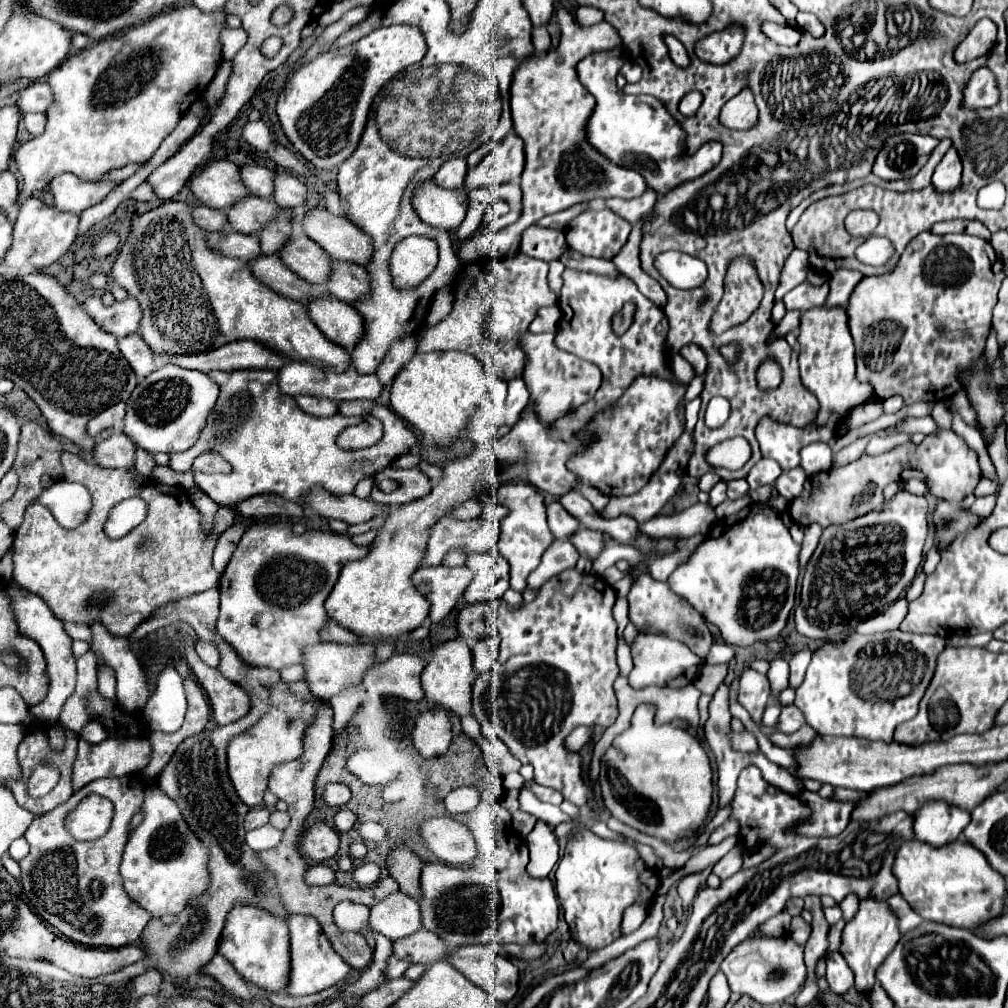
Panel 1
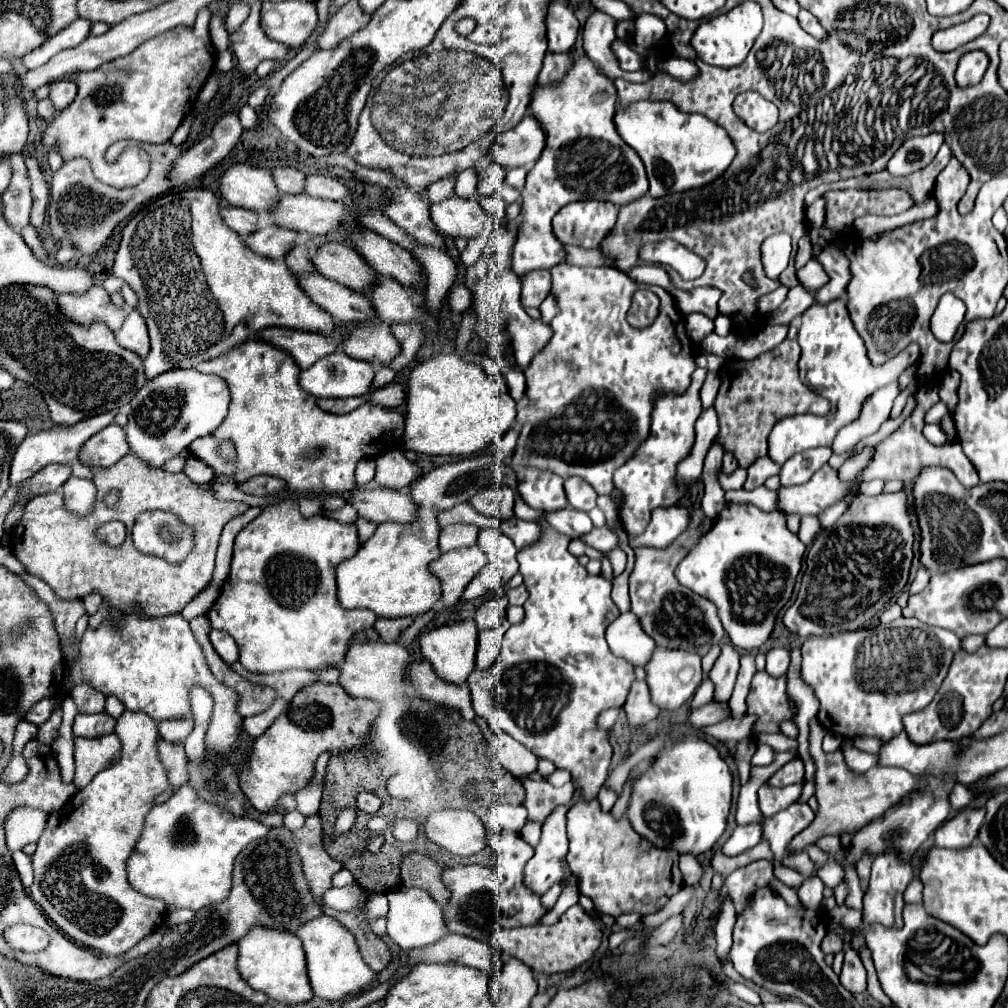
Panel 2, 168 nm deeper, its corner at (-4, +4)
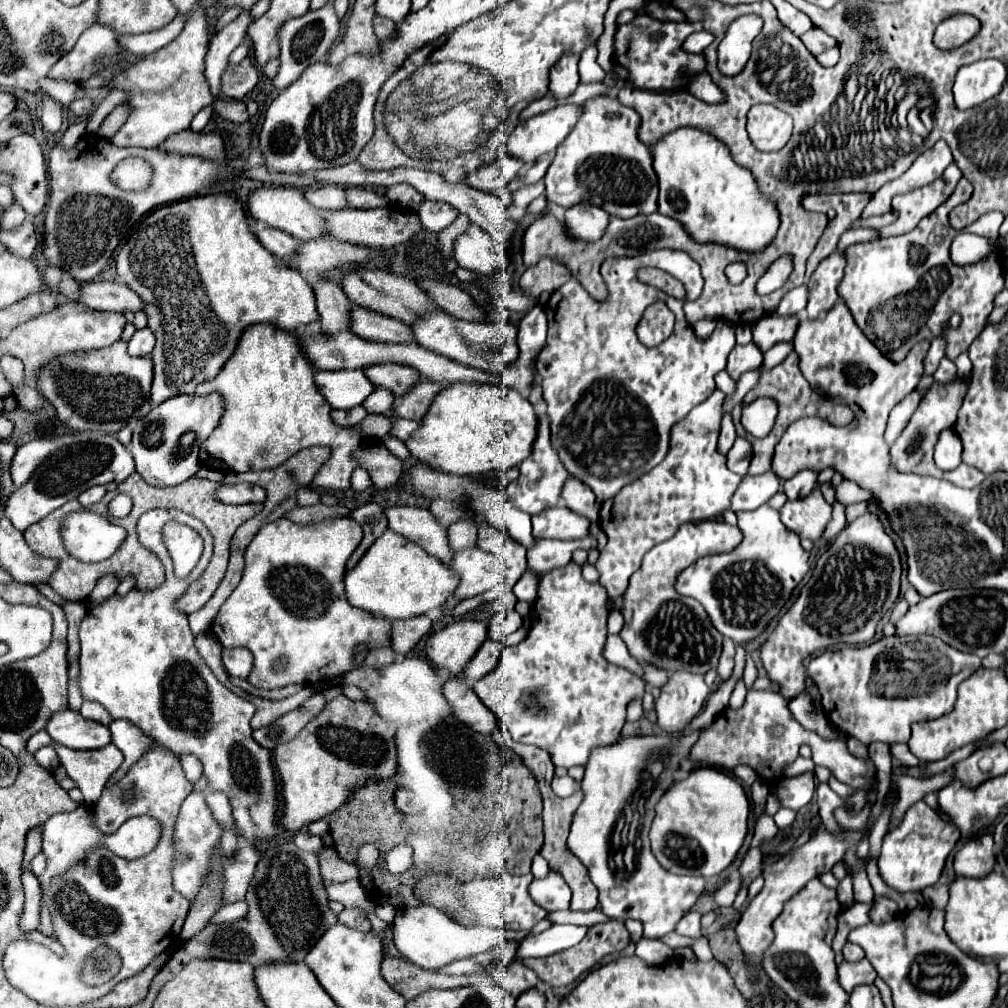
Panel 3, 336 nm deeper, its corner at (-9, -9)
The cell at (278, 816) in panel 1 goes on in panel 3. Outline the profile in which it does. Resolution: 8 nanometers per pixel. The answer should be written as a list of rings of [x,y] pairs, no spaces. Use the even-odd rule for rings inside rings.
[[[301,829],[301,831],[297,831],[297,833],[295,833],[293,843],[295,843],[299,849],[309,851],[309,853],[317,853],[317,851],[321,849],[321,845],[323,845],[321,837],[311,835],[311,833],[309,833],[309,831],[305,831],[305,829]]]

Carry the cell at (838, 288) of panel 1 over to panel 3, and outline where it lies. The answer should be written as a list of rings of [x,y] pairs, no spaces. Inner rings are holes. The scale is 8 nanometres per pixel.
[[[833,253],[815,269],[809,279],[809,303],[807,315],[809,319],[817,319],[821,313],[827,313],[839,299],[837,287],[843,279],[845,257],[843,253]]]

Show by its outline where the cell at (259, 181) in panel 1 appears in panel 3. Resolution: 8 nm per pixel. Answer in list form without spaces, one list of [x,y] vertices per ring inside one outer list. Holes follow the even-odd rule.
[[[323,185],[323,187],[313,187],[305,191],[305,199],[315,207],[315,209],[343,209],[345,207],[345,197],[343,189],[337,185]]]

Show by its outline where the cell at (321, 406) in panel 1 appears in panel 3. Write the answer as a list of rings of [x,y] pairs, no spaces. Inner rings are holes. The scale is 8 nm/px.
[[[363,407],[349,409],[349,411],[331,411],[333,423],[337,423],[337,425],[341,425],[341,427],[353,427],[353,425],[359,425],[365,417],[367,417],[367,411],[365,411]]]

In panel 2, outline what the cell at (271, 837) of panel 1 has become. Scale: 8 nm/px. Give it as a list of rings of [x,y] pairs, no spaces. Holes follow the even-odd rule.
[[[184,784],[168,802],[154,806],[146,816],[142,838],[128,858],[128,880],[138,892],[162,898],[168,910],[200,910],[228,897],[236,856],[252,840],[266,836],[268,830],[268,826],[252,818],[232,816],[226,808],[200,800],[196,790]]]

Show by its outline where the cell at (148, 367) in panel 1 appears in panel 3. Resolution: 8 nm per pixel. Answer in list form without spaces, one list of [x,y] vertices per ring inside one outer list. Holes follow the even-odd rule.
[[[149,327],[135,331],[135,335],[127,343],[131,357],[147,357],[147,355],[151,355],[153,345],[155,345],[155,335],[153,335],[153,331]]]

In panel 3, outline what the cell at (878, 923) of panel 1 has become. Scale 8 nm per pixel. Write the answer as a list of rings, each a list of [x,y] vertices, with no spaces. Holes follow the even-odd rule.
[[[917,801],[917,805],[913,805],[905,813],[901,825],[889,831],[883,839],[883,849],[877,861],[881,879],[897,893],[923,891],[925,887],[931,887],[939,879],[945,859],[959,841],[959,837],[961,831],[955,825],[941,821],[925,801]]]

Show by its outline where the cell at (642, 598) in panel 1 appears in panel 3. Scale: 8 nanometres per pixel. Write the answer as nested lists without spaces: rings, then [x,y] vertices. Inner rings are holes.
[[[707,519],[699,523],[685,523],[669,541],[655,545],[643,557],[643,565],[629,579],[629,587],[625,591],[623,617],[625,627],[621,631],[621,639],[627,643],[629,653],[645,663],[651,663],[661,669],[671,671],[691,671],[705,675],[709,669],[717,667],[723,637],[713,627],[705,609],[695,601],[681,597],[673,587],[681,569],[689,567],[697,559],[705,555],[725,553],[741,543],[741,531],[725,521]]]

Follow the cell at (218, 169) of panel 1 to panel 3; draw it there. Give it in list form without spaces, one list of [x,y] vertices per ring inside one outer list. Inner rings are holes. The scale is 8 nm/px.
[[[261,187],[261,189],[255,189],[247,199],[247,213],[255,221],[267,223],[269,227],[277,227],[277,229],[289,233],[291,237],[295,237],[299,241],[309,241],[309,239],[317,239],[317,237],[325,235],[319,211],[313,209],[313,205],[309,205],[303,199],[303,193],[299,189],[293,189],[293,187]]]

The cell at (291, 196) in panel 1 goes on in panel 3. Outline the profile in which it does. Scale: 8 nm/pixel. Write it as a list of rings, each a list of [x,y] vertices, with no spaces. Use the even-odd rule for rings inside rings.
[[[347,187],[345,199],[347,199],[347,207],[351,209],[373,209],[373,207],[387,205],[385,195],[375,193],[371,189],[363,189],[363,187]]]

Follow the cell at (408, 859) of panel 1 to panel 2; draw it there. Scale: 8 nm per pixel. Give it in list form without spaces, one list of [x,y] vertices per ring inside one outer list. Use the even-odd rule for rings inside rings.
[[[408,854],[402,864],[400,864],[400,870],[402,870],[402,884],[404,886],[416,886],[416,888],[422,888],[426,892],[432,894],[432,898],[440,904],[440,906],[446,906],[448,900],[450,900],[450,890],[448,886],[442,882],[442,866],[424,856],[424,854]]]

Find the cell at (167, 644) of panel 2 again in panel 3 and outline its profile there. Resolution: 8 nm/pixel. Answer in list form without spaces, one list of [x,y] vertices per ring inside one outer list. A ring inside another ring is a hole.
[[[153,509],[145,512],[138,520],[137,535],[141,544],[159,557],[159,561],[165,567],[165,583],[157,587],[155,591],[141,593],[137,589],[131,589],[125,597],[113,595],[109,601],[97,607],[89,607],[81,629],[81,673],[79,673],[79,689],[81,697],[85,701],[97,701],[101,703],[113,719],[129,719],[133,725],[137,725],[145,735],[157,739],[161,745],[171,749],[173,753],[193,753],[201,759],[205,767],[205,777],[209,781],[209,787],[215,791],[221,791],[229,797],[233,807],[233,819],[241,835],[249,841],[253,839],[271,839],[279,833],[279,827],[273,827],[277,821],[277,787],[275,787],[275,775],[271,767],[271,753],[269,749],[259,747],[251,737],[249,721],[255,713],[255,705],[237,697],[229,689],[225,689],[217,677],[211,673],[211,669],[205,665],[203,657],[197,653],[193,645],[193,633],[187,625],[187,615],[175,609],[175,599],[181,597],[181,593],[205,571],[211,553],[213,553],[213,537],[205,529],[201,521],[195,517],[189,517],[175,509]],[[169,521],[177,521],[183,525],[193,527],[205,541],[205,549],[201,555],[201,561],[197,567],[185,577],[177,579],[171,567],[171,557],[167,555],[167,549],[161,539],[161,527]]]

